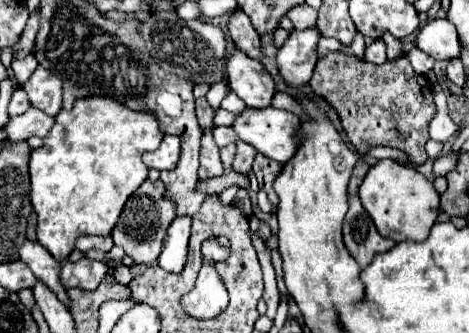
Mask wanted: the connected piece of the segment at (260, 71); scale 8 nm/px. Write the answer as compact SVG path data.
M234 48L226 62L226 76L232 92L236 92L246 106L264 108L270 106L274 96L274 80L262 62L248 58L242 50Z

